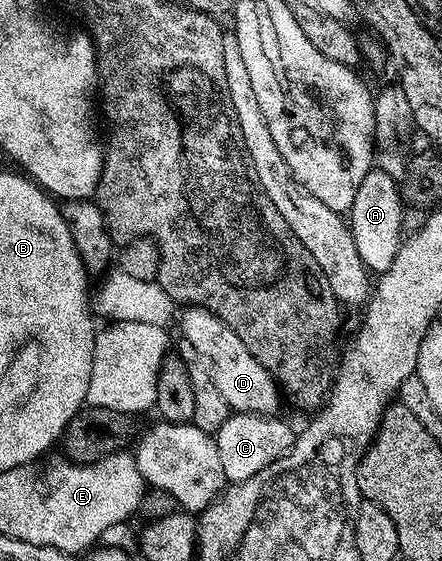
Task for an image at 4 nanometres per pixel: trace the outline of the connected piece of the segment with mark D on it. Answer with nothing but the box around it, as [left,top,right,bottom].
[177,304,281,414]

